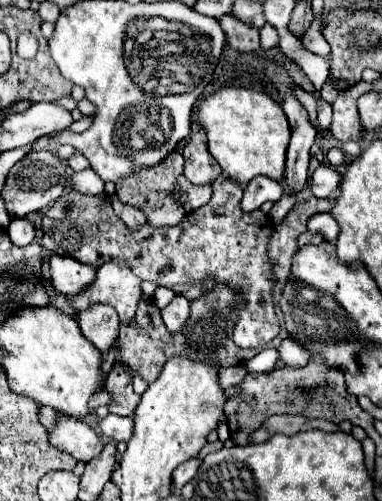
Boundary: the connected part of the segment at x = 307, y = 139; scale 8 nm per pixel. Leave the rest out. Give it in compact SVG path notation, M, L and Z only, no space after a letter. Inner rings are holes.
M284 96L282 108L292 128L292 138L290 138L288 154L286 154L286 172L282 182L288 194L298 194L308 186L310 146L316 140L316 128L310 124L306 110L294 96Z

